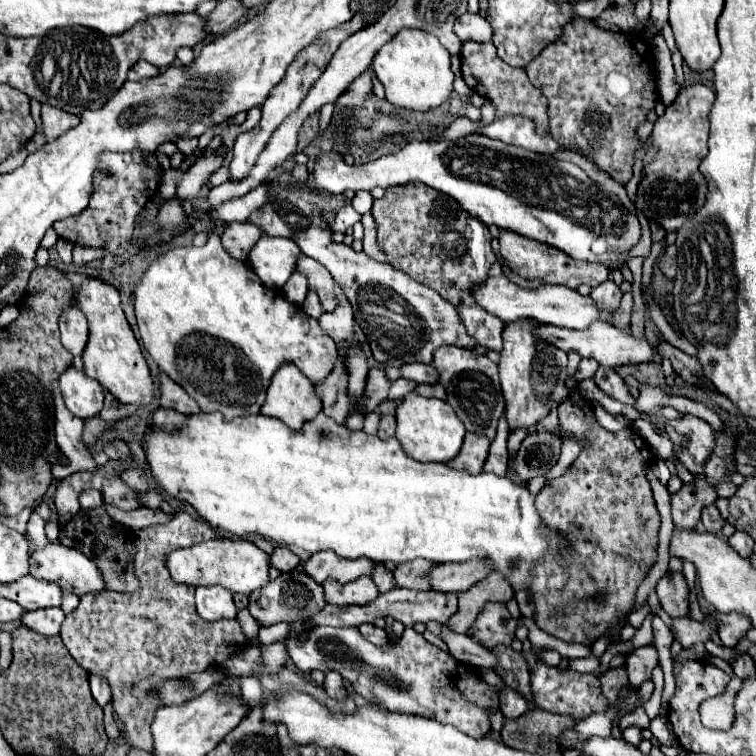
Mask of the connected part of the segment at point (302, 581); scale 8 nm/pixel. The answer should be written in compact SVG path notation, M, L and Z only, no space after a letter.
M288 571L288 573L280 573L278 579L268 581L268 585L264 585L262 589L250 593L248 609L250 609L250 613L254 615L254 619L260 625L272 625L272 623L280 623L280 621L304 621L304 619L310 619L324 605L326 605L326 599L324 599L322 585L318 585L304 571Z

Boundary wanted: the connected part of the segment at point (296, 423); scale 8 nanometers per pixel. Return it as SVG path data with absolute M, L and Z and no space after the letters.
M284 363L270 381L262 415L276 417L298 431L304 421L322 411L322 401L316 395L316 385L304 377L294 363Z

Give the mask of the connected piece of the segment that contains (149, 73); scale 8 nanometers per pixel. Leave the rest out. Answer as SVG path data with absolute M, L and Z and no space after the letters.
M138 61L138 63L130 69L128 79L130 79L130 81L138 81L138 79L144 79L144 77L154 77L154 75L158 75L158 73L160 73L160 69L154 67L152 63L148 63L148 61Z

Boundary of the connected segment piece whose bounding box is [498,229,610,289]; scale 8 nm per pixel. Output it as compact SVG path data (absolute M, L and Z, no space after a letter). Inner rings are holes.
M502 229L500 231L500 255L506 259L506 265L522 279L544 279L546 283L548 281L558 281L558 283L552 283L552 285L568 285L572 289L580 287L582 283L588 283L590 287L596 287L600 283L604 283L610 275L610 269L606 265L600 265L600 263L588 263L588 261L576 261L572 257L568 257L564 251L556 249L556 247L550 247L546 243L538 243L538 241L532 241L516 231L510 231L510 229ZM560 281L582 281L582 283L560 283Z

